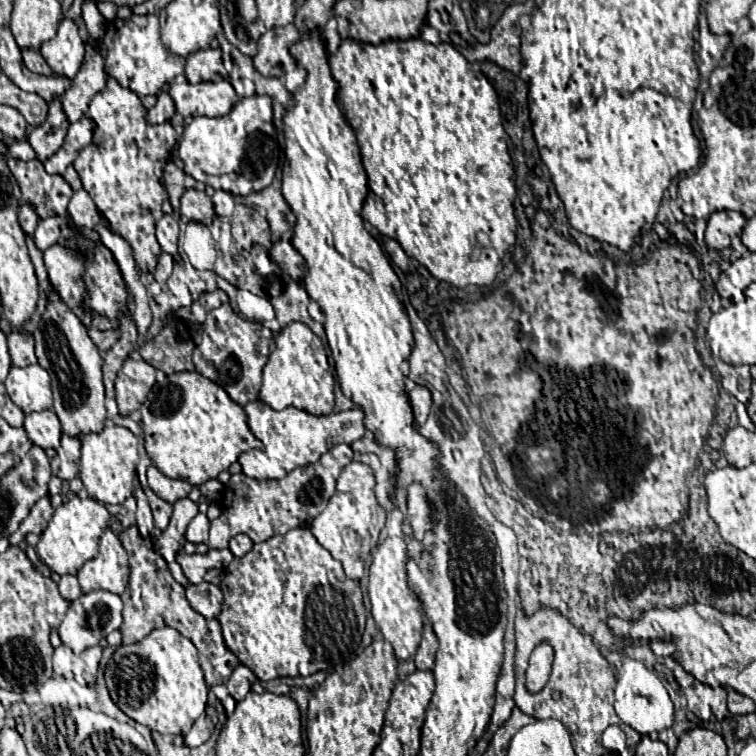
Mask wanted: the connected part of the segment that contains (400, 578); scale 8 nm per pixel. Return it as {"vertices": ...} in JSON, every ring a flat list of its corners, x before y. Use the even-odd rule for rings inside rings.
{"vertices":[[388,537,384,539,370,565,370,583,368,583,368,595,372,603,372,617,384,637,394,647,396,659,410,659,414,657,420,633,422,633,422,603,418,595,408,585,408,573,406,573,408,553,406,553,406,541,400,537]]}

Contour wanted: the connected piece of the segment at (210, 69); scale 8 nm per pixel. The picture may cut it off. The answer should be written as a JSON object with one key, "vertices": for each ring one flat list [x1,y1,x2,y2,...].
{"vertices":[[200,49,190,53,186,57,186,79,190,83,228,79,228,71,222,65,220,49]]}

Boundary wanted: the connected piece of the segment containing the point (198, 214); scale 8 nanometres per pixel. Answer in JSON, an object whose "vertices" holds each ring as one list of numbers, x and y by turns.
{"vertices":[[188,189,180,199,180,213,190,221,210,225,214,219,212,199,200,189]]}

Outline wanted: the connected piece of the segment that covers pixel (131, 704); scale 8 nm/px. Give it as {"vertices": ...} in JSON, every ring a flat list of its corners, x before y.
{"vertices":[[172,627,154,629,146,639,120,645,104,669,108,693,118,709,136,723,162,735,182,735,206,709,208,687,194,643]]}

